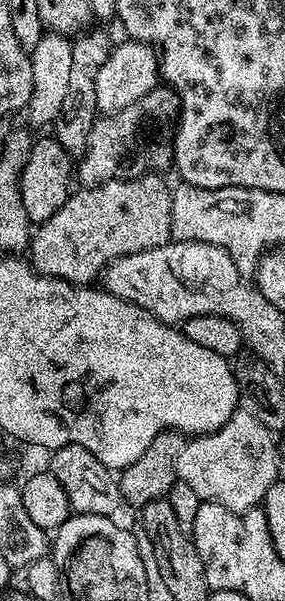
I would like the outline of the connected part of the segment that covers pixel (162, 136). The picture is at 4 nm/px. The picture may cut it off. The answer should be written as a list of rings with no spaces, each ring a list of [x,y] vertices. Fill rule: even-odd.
[[[168,86],[154,87],[145,96],[138,98],[138,102],[130,102],[130,106],[122,110],[101,115],[93,123],[92,132],[88,135],[88,145],[78,164],[78,180],[80,176],[84,188],[97,188],[99,184],[110,184],[114,180],[137,175],[141,171],[140,163],[148,155],[160,156],[160,164],[164,168],[173,167],[172,127],[182,109],[171,91],[176,93]]]

